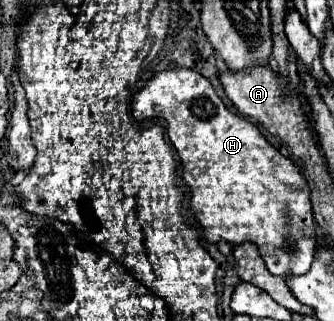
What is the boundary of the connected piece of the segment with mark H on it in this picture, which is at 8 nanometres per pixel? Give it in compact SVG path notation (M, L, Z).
M192 69L162 71L134 95L132 115L136 121L144 121L146 117L162 117L168 121L168 137L180 155L184 165L184 181L192 191L194 217L204 227L210 243L228 241L232 245L240 245L244 241L252 241L260 247L268 271L278 277L304 275L310 269L316 257L318 237L306 177L296 163L274 149L252 123L230 113L208 79Z

